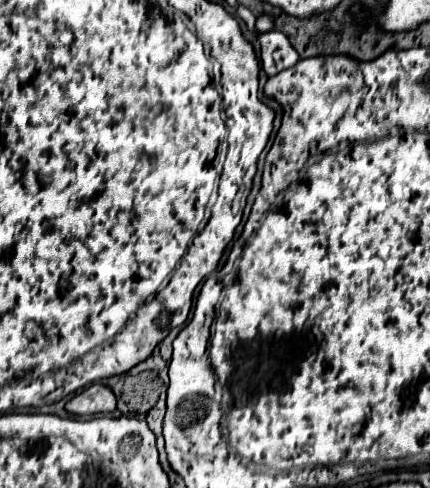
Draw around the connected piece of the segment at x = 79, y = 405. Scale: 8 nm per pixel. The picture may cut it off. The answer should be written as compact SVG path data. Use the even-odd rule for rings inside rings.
M91 385L85 391L77 393L65 409L73 415L95 415L95 413L111 413L117 407L117 399L113 391L105 385Z

